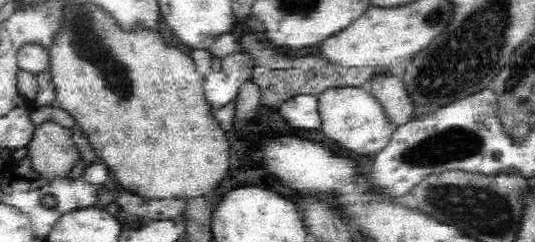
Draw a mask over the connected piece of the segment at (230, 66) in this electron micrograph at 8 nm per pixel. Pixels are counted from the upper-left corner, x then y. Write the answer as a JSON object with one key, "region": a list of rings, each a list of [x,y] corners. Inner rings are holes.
{"region":[[[231,54],[223,58],[219,71],[203,76],[204,95],[214,113],[233,102],[239,86],[251,80],[252,63],[249,60],[251,58],[245,54]]]}

